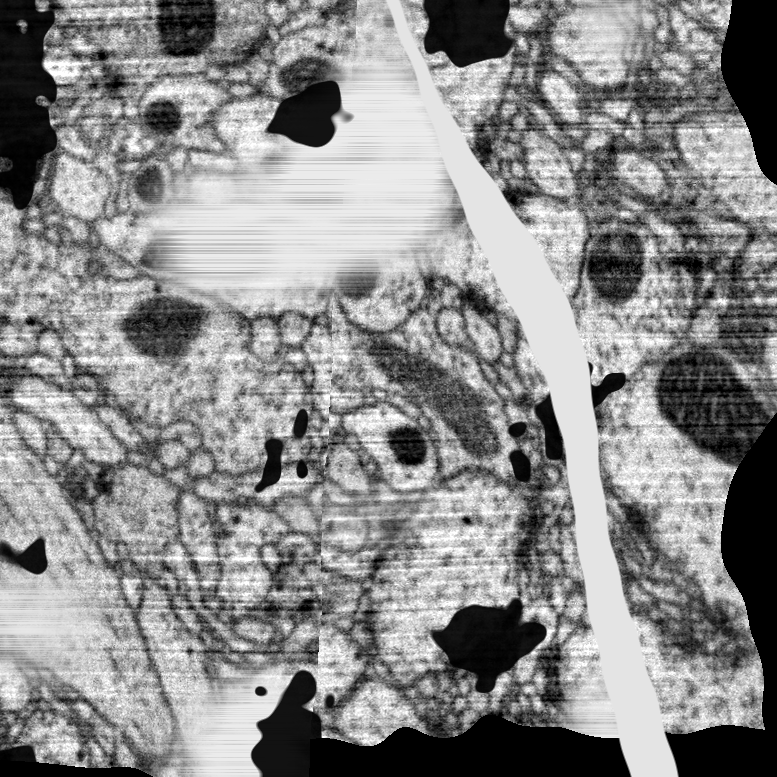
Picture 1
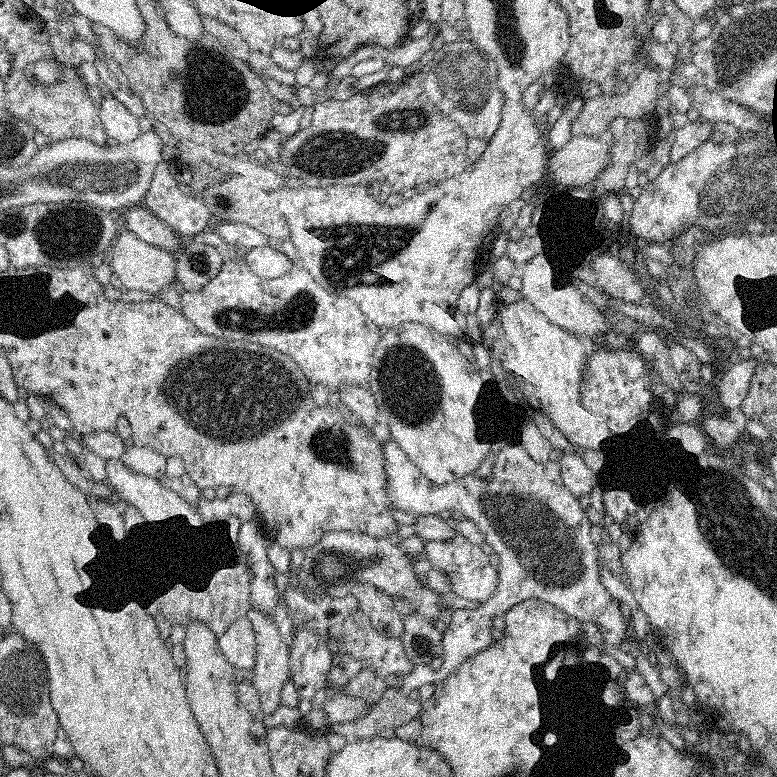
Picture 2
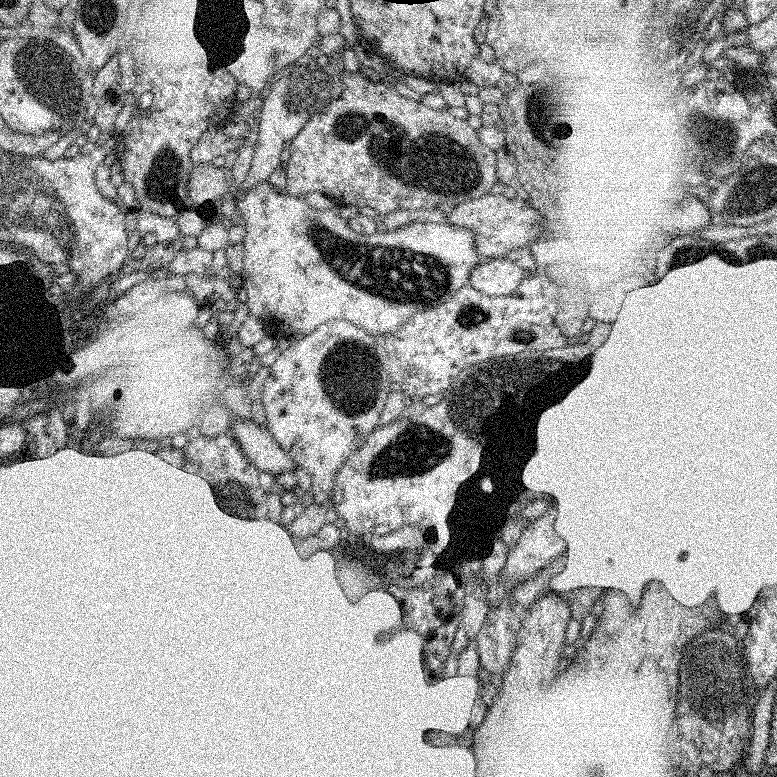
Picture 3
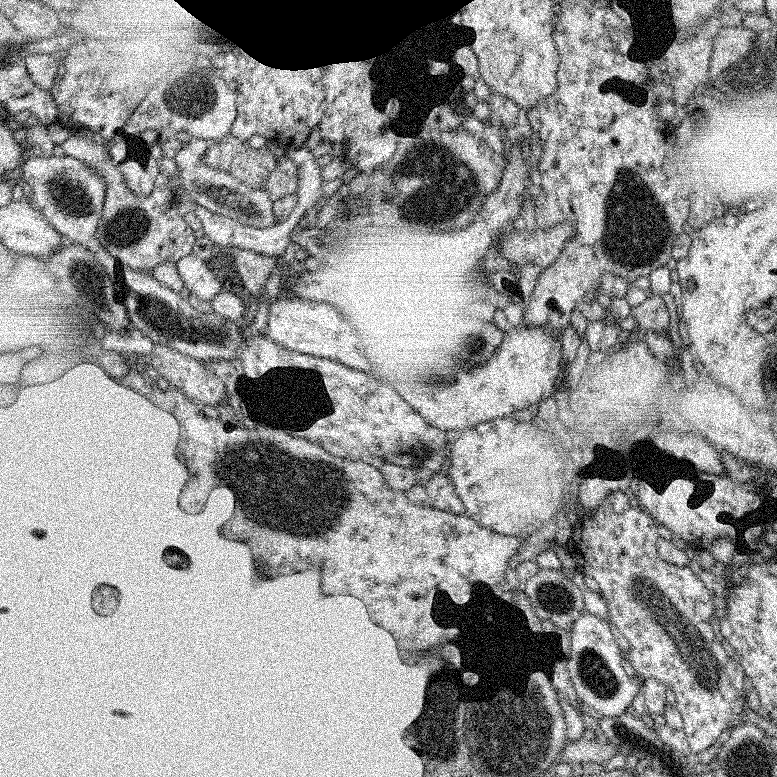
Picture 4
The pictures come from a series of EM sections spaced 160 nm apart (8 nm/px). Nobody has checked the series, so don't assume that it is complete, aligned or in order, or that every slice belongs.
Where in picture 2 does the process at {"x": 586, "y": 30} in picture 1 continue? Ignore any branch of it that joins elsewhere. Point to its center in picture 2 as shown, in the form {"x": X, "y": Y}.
{"x": 577, "y": 163}

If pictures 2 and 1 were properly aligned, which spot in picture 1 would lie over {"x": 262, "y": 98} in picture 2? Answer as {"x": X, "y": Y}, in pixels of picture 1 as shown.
{"x": 230, "y": 11}

